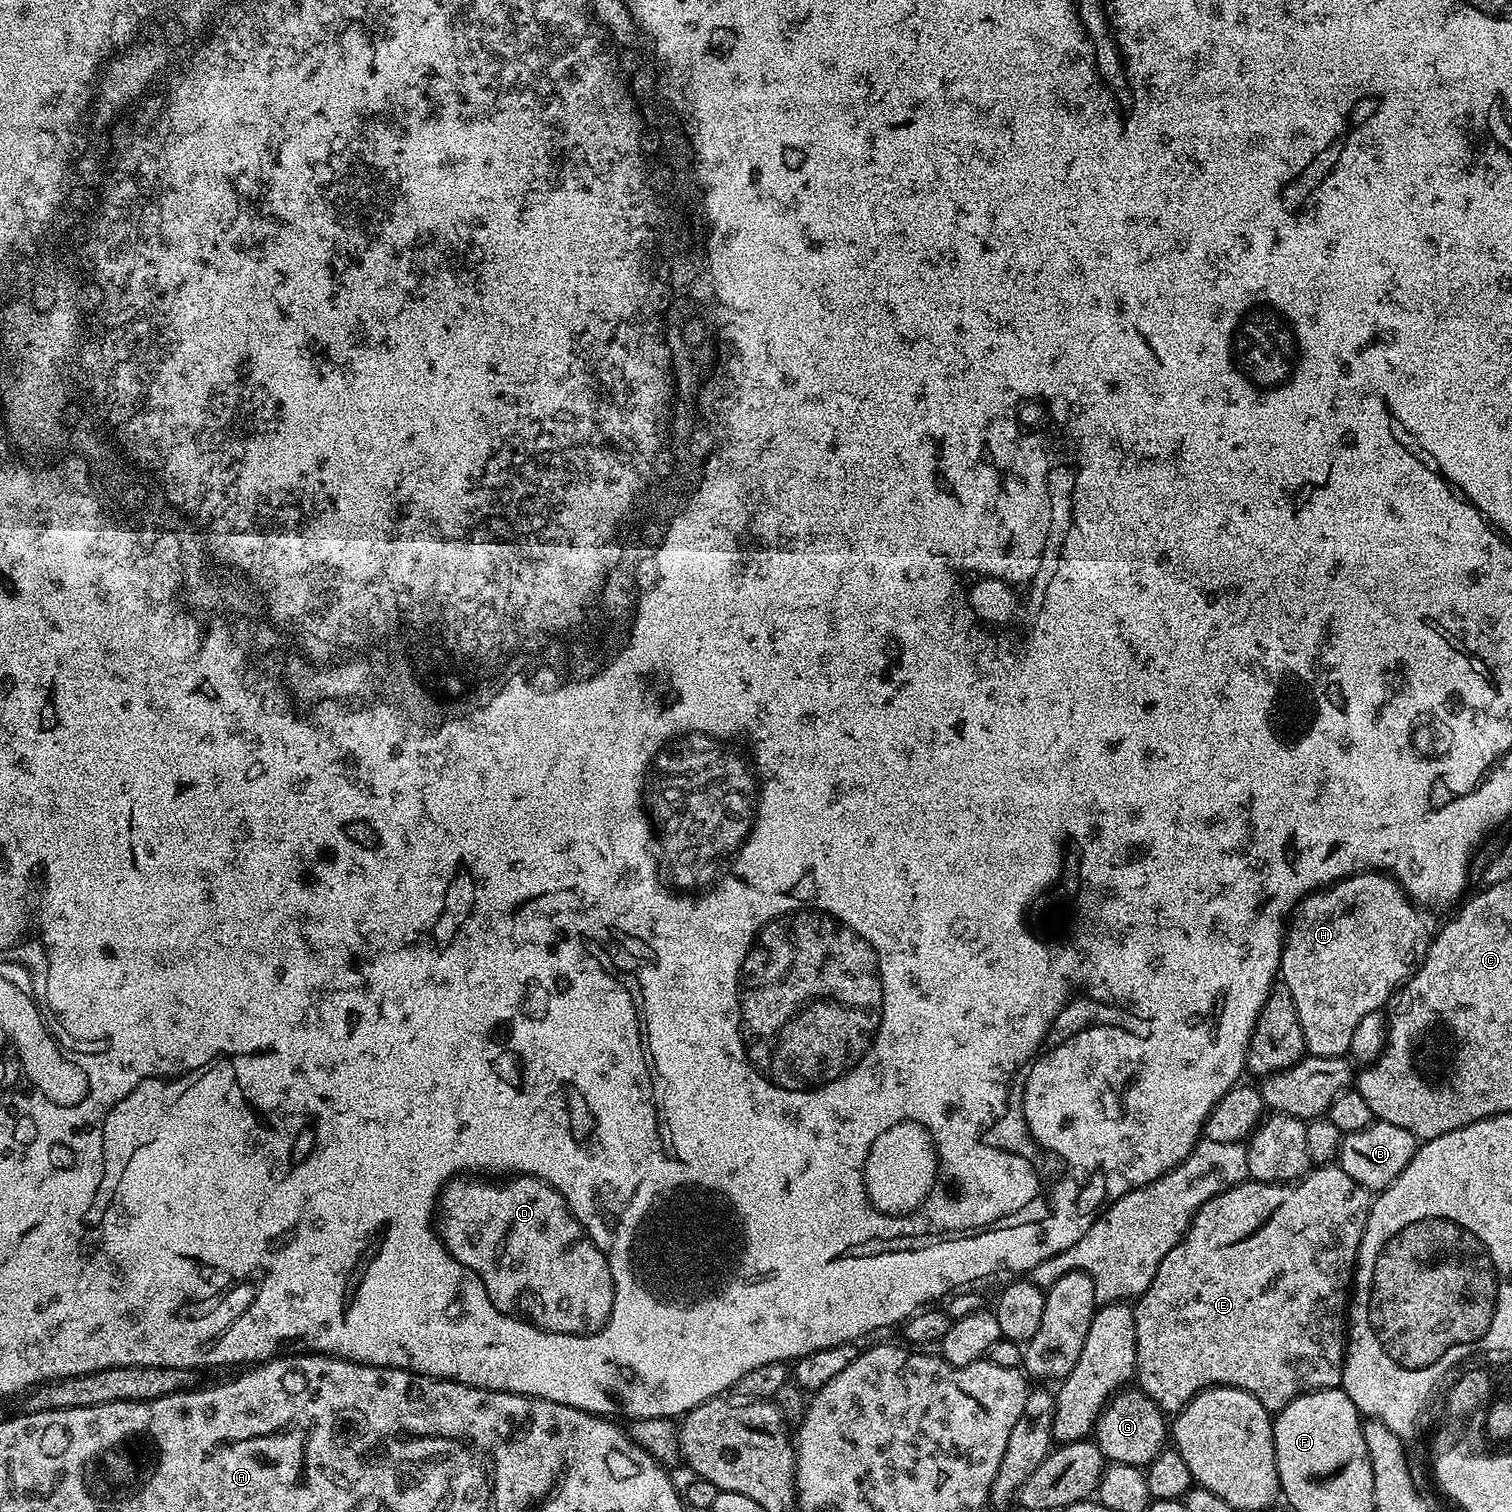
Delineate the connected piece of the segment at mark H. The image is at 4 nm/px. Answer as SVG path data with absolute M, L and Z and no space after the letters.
M1358 872L1354 876L1348 876L1345 880L1337 880L1335 884L1329 884L1315 892L1308 893L1293 908L1284 938L1284 953L1280 959L1280 976L1283 984L1290 986L1290 994L1294 994L1294 1006L1298 1006L1298 1022L1302 1022L1304 1047L1311 1055L1344 1056L1349 1051L1351 1038L1354 1035L1354 1030L1358 1027L1358 1022L1365 1018L1366 1014L1381 1011L1393 999L1397 989L1423 964L1424 956L1428 953L1430 931L1428 932L1427 926L1424 925L1420 912L1421 909L1405 896L1403 888L1391 876L1383 872Z

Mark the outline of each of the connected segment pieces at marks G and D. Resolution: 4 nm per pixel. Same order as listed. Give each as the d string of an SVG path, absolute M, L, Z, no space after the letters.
M1136 1386L1117 1392L1096 1417L1095 1442L1102 1450L1105 1461L1113 1464L1144 1468L1164 1451L1169 1436L1170 1424L1166 1413Z
M513 1175L504 1185L487 1184L484 1178L450 1180L438 1201L438 1235L448 1253L476 1272L494 1306L535 1328L554 1334L586 1336L604 1328L614 1306L614 1278L607 1255L587 1239L564 1201L564 1195L537 1176Z

